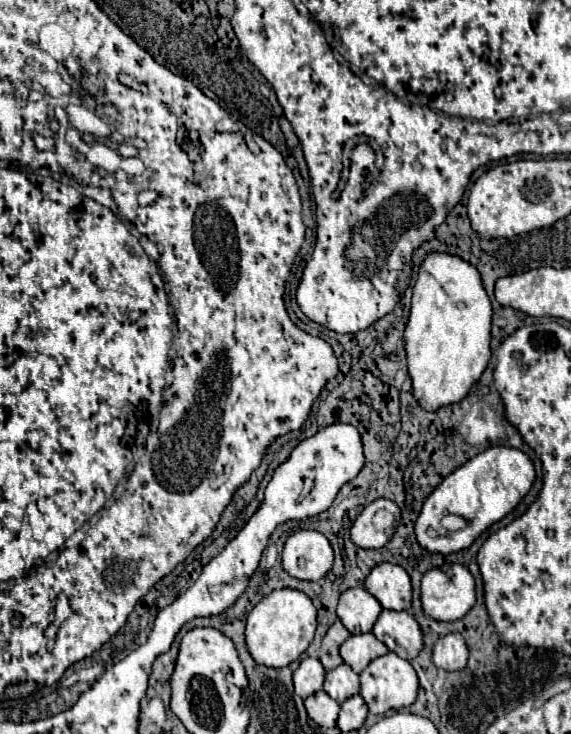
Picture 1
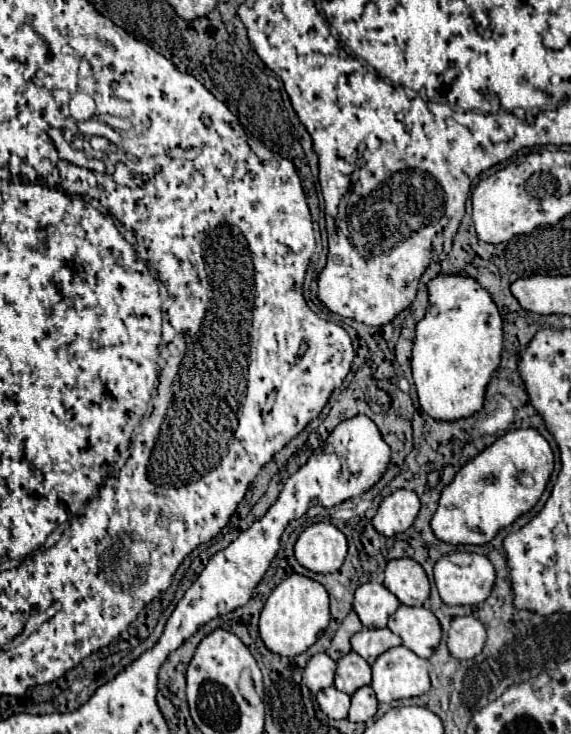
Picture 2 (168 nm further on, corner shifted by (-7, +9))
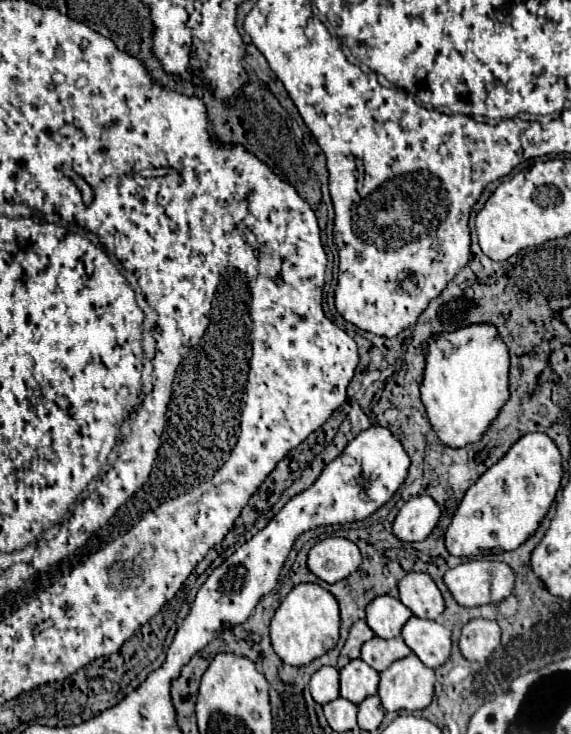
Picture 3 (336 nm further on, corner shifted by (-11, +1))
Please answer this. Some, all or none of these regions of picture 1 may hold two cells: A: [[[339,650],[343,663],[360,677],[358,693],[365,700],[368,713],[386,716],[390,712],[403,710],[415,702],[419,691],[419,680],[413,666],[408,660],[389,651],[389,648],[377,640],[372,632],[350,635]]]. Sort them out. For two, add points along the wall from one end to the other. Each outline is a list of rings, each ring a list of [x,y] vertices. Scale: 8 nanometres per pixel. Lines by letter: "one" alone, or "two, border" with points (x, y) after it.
A: two, border (390, 651), (375, 657), (357, 674)

